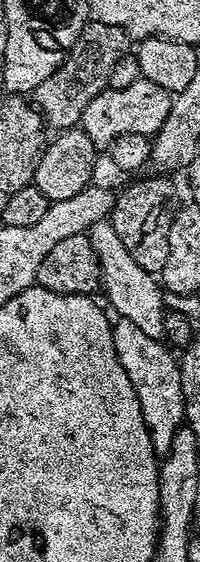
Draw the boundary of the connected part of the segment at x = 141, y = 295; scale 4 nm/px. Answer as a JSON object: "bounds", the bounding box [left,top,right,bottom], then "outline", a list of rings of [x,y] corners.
{"bounds":[90,219,165,338],"outline":[[[105,219],[93,225],[90,230],[92,246],[100,260],[100,275],[102,278],[102,293],[108,296],[110,304],[116,308],[116,317],[134,323],[146,335],[163,338],[165,290],[162,288],[157,274],[144,270],[142,266],[135,262],[134,255],[126,251],[126,246],[114,231],[111,220]]]}

